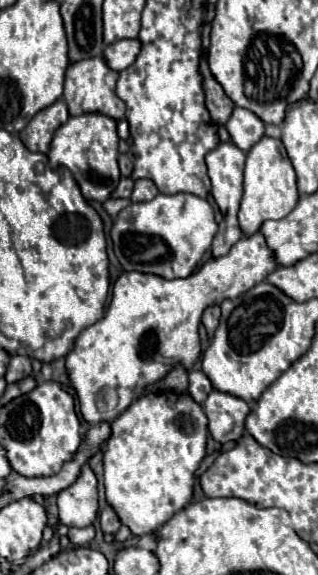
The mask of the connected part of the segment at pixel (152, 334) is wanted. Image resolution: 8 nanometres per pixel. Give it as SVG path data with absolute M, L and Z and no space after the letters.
M261 233L239 239L227 255L209 257L197 271L183 279L165 279L153 273L123 271L113 283L113 297L105 317L79 333L65 359L71 387L79 399L79 411L87 423L115 419L149 383L165 377L173 363L193 367L201 355L201 315L211 305L235 299L277 267L273 251Z

